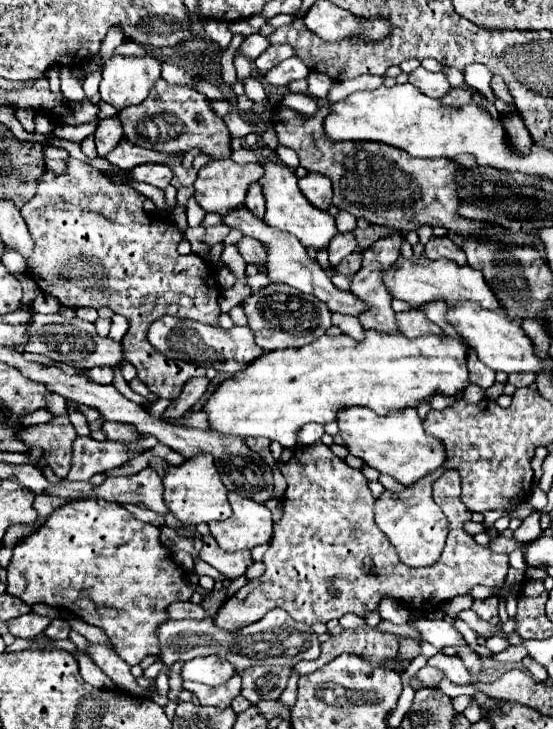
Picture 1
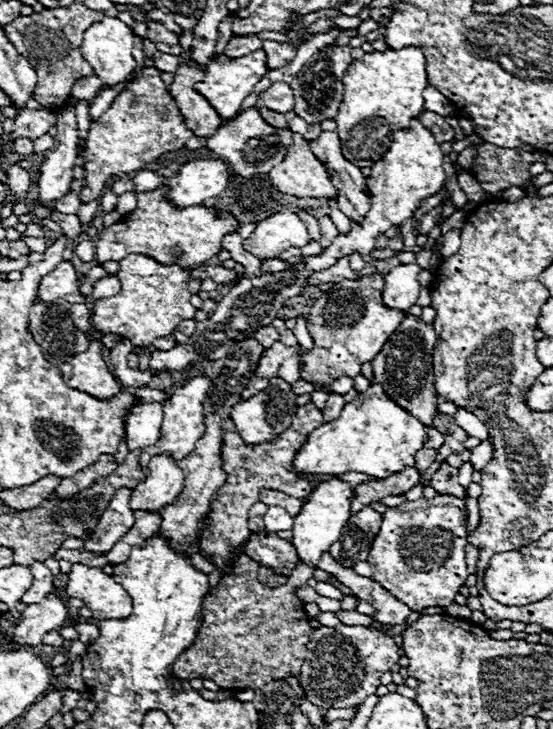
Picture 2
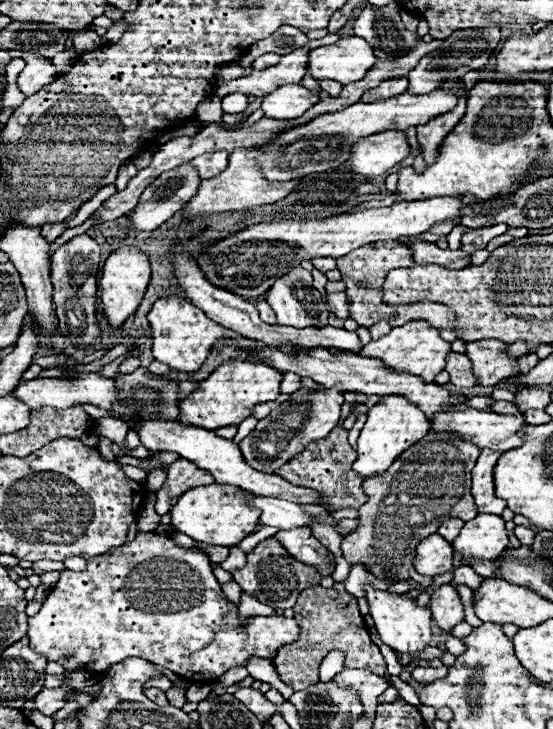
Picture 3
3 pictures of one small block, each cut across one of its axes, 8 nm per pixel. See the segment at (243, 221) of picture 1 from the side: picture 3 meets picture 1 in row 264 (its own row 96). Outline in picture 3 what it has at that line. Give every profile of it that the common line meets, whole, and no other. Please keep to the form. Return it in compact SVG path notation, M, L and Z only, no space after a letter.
M286 84L264 98L262 110L266 118L288 120L302 116L308 108L318 104L318 100L320 100L320 92L306 90L300 84Z

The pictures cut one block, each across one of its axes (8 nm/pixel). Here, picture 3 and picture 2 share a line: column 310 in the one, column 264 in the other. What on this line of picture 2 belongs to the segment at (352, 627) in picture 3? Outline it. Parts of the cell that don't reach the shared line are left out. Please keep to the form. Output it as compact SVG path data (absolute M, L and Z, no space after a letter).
M240 554L232 572L212 588L210 596L204 598L202 626L198 638L172 664L172 674L178 680L202 678L214 680L224 690L242 690L242 688L258 690L264 684L286 678L290 674L300 678L300 666L306 658L306 644L310 642L314 628L308 624L304 604L296 598L294 590L278 590L262 586L256 578L258 568L260 564L256 564L256 560L252 560L246 554Z

